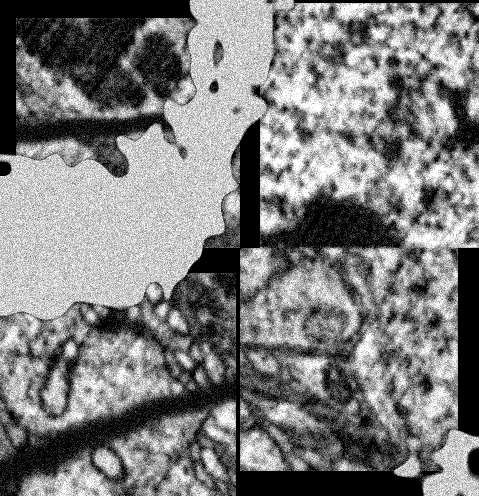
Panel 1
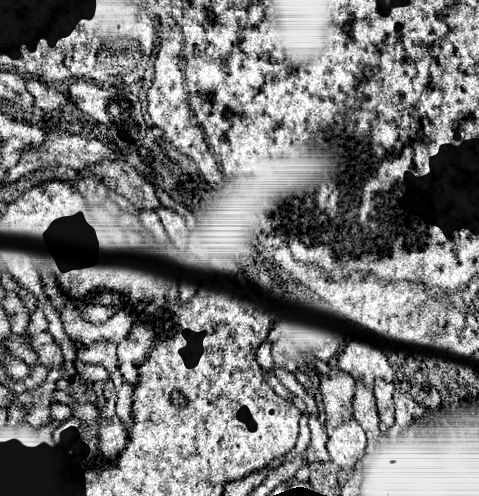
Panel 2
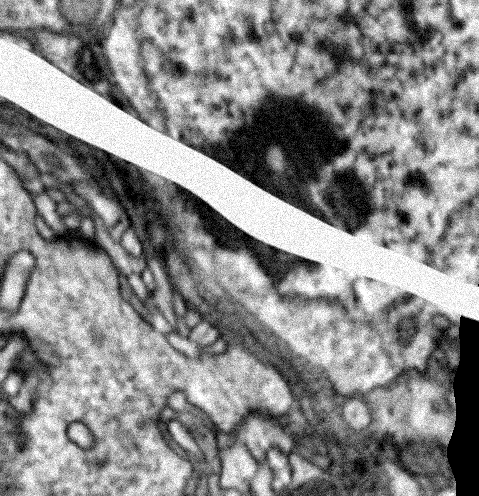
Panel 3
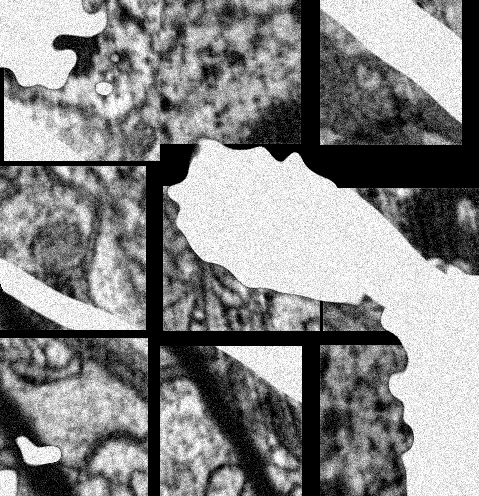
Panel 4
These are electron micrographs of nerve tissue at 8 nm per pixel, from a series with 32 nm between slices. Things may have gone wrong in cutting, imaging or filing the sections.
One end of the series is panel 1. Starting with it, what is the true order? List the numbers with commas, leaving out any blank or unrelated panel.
1, 3, 4, 2

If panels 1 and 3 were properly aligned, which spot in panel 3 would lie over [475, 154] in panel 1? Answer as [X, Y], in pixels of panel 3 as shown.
[423, 57]

